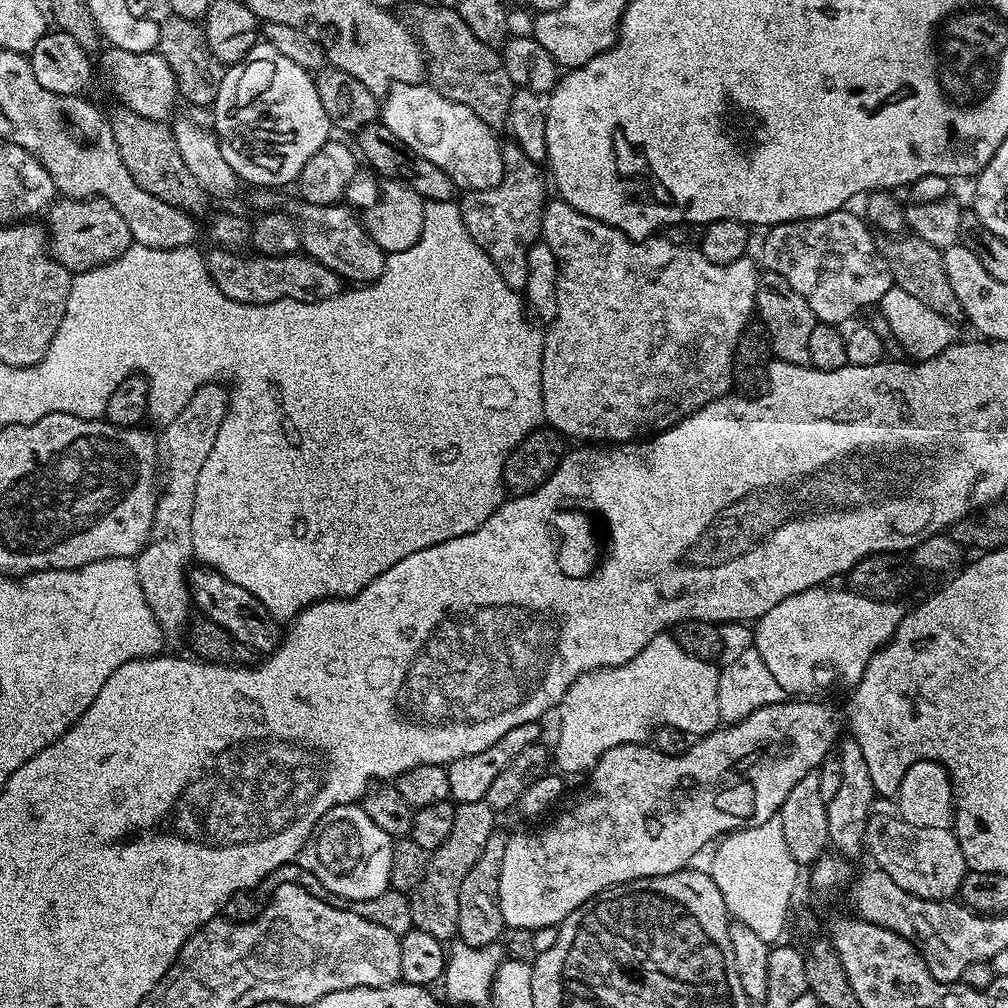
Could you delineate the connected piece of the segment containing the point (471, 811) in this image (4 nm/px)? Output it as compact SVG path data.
M485 800L456 804L454 827L442 846L435 848L429 855L426 874L422 882L411 893L412 926L418 930L426 930L426 934L434 934L434 938L445 942L451 941L458 933L458 889L462 886L462 878L470 874L474 862L478 862L478 854L482 854L487 839L497 831L498 813Z

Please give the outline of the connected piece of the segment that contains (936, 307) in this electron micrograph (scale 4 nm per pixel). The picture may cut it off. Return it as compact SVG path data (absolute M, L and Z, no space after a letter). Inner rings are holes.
M911 234L877 235L876 247L883 254L888 269L892 271L893 285L906 290L911 297L918 298L923 305L930 307L937 314L944 315L950 321L960 322L965 319L958 298L954 298L950 278L946 278L944 254L941 249L930 246L930 242L922 242L922 238Z

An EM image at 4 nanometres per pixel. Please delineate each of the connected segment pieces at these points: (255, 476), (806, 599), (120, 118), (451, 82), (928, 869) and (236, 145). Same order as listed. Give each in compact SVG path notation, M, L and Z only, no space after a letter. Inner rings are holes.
M455 199L430 200L425 203L424 213L422 214L422 234L418 238L418 242L414 242L414 246L410 246L410 250L387 253L384 258L384 269L377 280L373 280L371 284L349 287L349 292L348 289L341 290L334 298L326 298L318 302L298 302L297 300L279 300L269 304L234 302L230 298L226 298L226 294L222 294L222 290L218 290L218 286L208 274L207 259L203 255L199 256L195 252L196 250L192 246L186 248L151 248L134 242L117 260L97 268L91 268L85 272L77 272L73 275L73 280L76 292L128 292L128 310L132 310L132 312L152 304L152 308L176 308L176 318L190 318L190 364L140 364L142 374L147 378L150 386L149 417L154 418L160 412L160 392L191 394L198 391L204 384L227 382L230 385L228 413L220 427L220 436L216 439L216 445L212 447L205 464L202 465L202 474L196 483L196 497L194 498L194 510L192 511L192 537L194 538L195 559L200 560L199 563L203 567L213 568L218 574L230 578L230 582L242 586L242 590L250 590L250 594L254 594L254 598L258 598L262 602L262 606L266 606L266 610L272 617L280 622L283 622L283 620L288 622L296 617L303 608L309 608L311 604L317 604L319 600L335 600L358 594L366 586L370 586L370 582L374 582L374 578L378 578L378 574L390 570L390 566L394 566L394 562L402 562L402 558L406 558L406 554L414 554L418 550L426 550L426 546L438 546L438 542L446 542L450 538L458 538L462 534L470 534L474 530L478 530L478 526L482 526L482 522L486 522L486 518L490 518L490 514L494 514L494 510L498 510L498 506L504 503L506 499L504 486L504 463L506 458L512 453L512 448L518 446L518 442L522 442L522 438L529 436L533 430L541 427L544 420L544 407L542 406L544 332L541 329L536 329L535 326L537 327L537 325L531 319L526 318L525 301L522 299L521 293L515 288L506 286L506 282L502 282L502 274L498 274L494 262L490 262L490 258L480 249L478 242L474 242L474 238L470 238L460 213L460 205Z
M821 586L802 590L798 594L790 594L790 598L782 598L774 610L766 610L759 620L755 621L755 645L758 654L766 662L775 681L779 683L788 694L808 694L816 684L815 672L829 664L848 686L855 686L864 677L866 666L870 658L880 648L883 648L892 639L894 630L902 622L906 608L895 599L871 600L860 596L851 590L843 592L836 586Z
M120 110L116 117L111 117L110 123L114 142L118 142L118 154L122 154L122 162L126 162L130 178L134 178L134 182L138 182L146 194L154 194L154 198L189 214L207 210L209 194L202 190L202 186L198 186L186 162L182 162L174 134L165 121L142 118L142 114Z
M420 4L413 10L412 20L421 49L427 53L427 83L448 100L474 110L474 114L492 129L503 129L508 123L510 98L514 91L510 74L506 74L503 55L493 45L474 38L474 30L466 26L455 7L427 8Z
M877 798L872 801L872 809L868 812L866 834L864 835L864 848L872 855L872 860L879 871L890 874L902 890L914 894L918 898L948 902L959 893L964 873L969 871L968 863L964 861L962 846L958 842L955 831L947 828L927 828L914 826L906 822L900 813L900 805L892 798Z
M267 42L256 43L244 60L225 71L216 103L210 108L210 120L216 123L214 135L230 170L234 170L243 183L245 180L248 184L257 184L255 187L260 190L277 190L291 180L292 183L299 181L302 166L322 150L334 132L330 118L326 118L326 110L322 110L313 73L278 54Z

